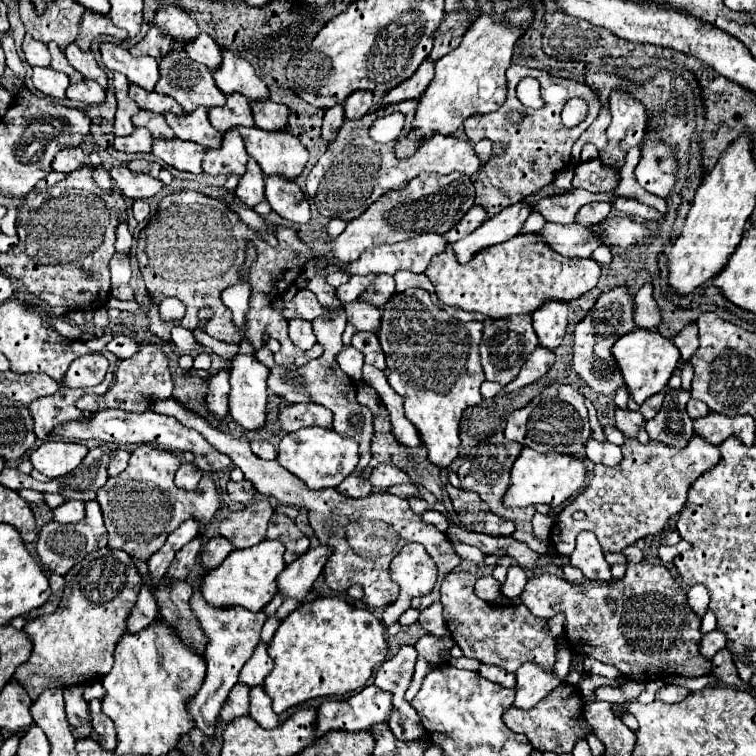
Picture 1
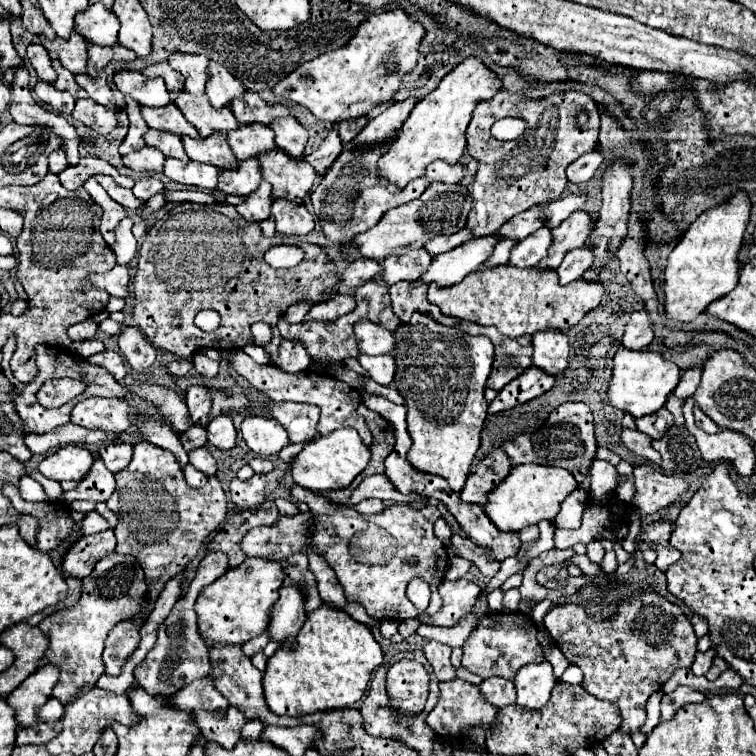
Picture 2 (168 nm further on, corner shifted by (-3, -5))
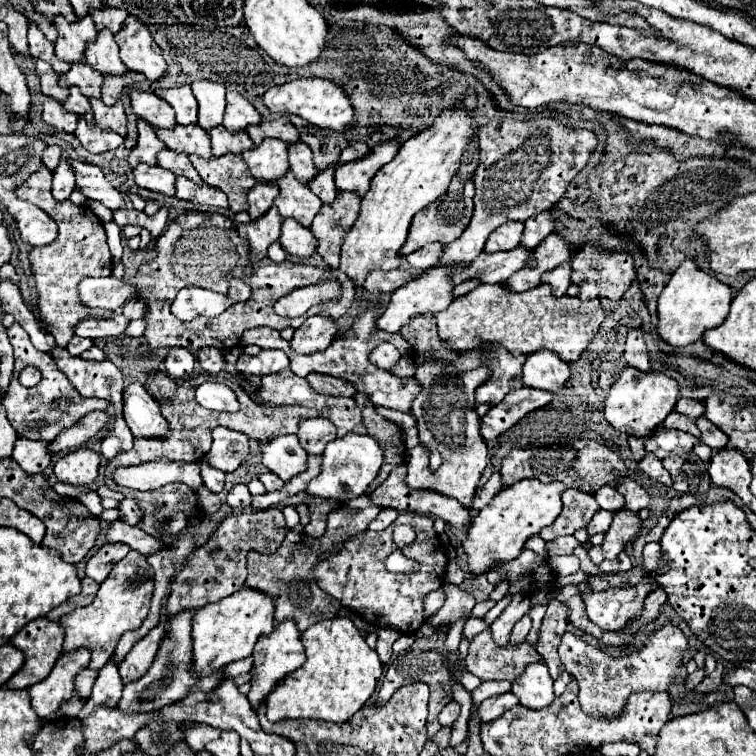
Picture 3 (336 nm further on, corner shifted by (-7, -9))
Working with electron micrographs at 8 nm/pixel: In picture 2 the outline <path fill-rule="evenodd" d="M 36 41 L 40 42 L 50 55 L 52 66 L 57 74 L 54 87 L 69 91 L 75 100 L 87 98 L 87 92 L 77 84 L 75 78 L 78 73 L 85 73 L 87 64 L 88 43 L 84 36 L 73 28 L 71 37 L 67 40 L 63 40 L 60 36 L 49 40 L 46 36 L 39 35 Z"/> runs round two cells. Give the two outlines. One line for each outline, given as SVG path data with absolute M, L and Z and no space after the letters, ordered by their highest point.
M75 28L72 29L71 37L68 37L67 40L63 40L63 37L60 36L49 40L46 36L39 35L36 37L36 41L46 48L51 60L60 60L60 64L71 71L74 76L78 73L85 73L88 43L84 36L75 31Z
M51 60L54 71L56 71L57 78L54 82L54 87L69 91L70 95L74 97L75 100L80 98L87 98L87 92L77 84L76 78L68 71L68 69L64 68L64 65L60 64L60 60Z

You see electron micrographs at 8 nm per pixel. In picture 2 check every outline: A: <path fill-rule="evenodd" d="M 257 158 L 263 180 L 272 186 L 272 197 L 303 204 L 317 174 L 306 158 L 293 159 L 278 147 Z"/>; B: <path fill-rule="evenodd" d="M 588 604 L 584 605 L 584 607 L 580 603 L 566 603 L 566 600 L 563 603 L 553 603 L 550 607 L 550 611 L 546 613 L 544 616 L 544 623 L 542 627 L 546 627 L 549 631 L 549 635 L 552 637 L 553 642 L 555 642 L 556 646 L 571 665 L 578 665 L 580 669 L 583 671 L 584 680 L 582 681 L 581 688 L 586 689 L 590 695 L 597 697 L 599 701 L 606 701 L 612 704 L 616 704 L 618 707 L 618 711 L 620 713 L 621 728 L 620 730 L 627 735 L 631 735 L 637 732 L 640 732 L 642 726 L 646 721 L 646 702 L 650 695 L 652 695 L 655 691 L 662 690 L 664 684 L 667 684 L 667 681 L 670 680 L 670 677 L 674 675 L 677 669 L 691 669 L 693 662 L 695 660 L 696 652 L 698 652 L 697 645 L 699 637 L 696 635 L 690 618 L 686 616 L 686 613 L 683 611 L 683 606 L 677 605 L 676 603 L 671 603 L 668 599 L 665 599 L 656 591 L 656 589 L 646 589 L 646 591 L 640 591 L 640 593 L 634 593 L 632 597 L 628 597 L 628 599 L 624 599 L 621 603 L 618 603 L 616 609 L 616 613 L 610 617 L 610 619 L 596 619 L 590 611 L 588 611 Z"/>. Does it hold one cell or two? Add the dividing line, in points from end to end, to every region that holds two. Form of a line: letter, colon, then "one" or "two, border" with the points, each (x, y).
A: one
B: one

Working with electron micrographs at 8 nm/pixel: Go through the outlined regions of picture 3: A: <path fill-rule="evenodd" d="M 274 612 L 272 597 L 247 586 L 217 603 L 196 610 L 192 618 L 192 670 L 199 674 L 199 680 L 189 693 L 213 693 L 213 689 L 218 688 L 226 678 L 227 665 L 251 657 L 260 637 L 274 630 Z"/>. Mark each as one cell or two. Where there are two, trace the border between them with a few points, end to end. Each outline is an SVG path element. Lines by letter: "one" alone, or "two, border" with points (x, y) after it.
A: one

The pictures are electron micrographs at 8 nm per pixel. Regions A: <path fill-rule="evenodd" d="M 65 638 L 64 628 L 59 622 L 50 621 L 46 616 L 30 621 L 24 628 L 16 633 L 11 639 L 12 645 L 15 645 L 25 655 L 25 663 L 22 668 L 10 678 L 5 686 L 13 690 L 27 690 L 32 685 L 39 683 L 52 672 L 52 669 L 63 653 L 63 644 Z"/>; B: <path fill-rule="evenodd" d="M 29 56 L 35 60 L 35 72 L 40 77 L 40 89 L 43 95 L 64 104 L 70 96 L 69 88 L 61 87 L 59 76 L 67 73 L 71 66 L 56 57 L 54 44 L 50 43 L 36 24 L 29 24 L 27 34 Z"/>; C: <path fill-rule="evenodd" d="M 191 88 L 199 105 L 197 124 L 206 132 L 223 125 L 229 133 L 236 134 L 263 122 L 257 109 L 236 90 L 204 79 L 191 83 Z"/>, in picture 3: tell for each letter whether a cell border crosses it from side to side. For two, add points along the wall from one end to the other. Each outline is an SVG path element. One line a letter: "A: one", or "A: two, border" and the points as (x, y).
A: one
B: two, border (34, 59), (42, 58), (59, 75)
C: two, border (227, 90), (224, 97), (226, 103), (222, 117), (223, 124)

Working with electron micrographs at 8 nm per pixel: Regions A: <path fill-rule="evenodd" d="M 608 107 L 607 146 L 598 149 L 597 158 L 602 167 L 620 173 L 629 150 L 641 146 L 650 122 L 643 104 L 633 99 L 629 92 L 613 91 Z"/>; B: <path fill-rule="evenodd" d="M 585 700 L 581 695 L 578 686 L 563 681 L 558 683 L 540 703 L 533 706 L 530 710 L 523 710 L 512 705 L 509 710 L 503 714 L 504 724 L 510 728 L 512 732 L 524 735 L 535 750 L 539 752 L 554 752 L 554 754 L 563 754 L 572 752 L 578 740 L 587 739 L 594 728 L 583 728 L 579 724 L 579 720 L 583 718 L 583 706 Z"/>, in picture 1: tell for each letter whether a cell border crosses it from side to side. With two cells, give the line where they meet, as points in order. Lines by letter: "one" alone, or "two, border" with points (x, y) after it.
A: one
B: one

